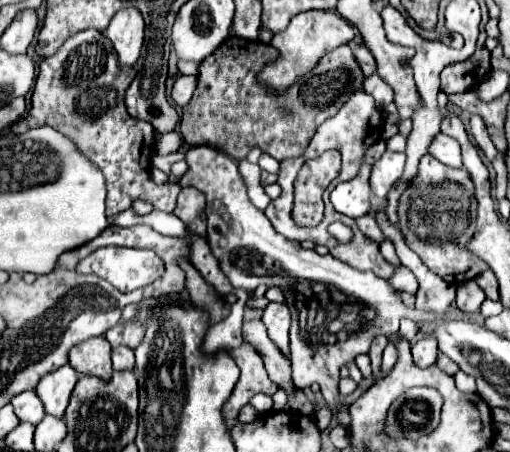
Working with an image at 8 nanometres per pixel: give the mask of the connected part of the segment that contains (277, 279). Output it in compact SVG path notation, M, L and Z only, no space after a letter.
M207 145L191 147L187 151L187 165L189 171L181 177L181 185L193 185L207 197L207 241L213 255L219 259L223 273L233 287L253 291L259 285L273 285L285 293L285 305L291 311L293 383L299 389L319 383L327 405L335 409L339 425L349 429L349 413L339 403L339 369L357 355L367 353L371 341L379 335L389 339L387 351L397 357L393 339L399 335L401 317L411 317L413 321L423 323L433 323L439 317L407 309L385 279L357 271L333 255L321 257L313 249L303 251L299 243L273 231L265 213L249 201L237 163L223 151Z

